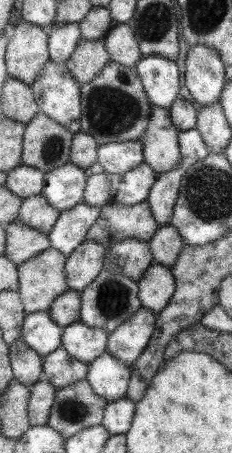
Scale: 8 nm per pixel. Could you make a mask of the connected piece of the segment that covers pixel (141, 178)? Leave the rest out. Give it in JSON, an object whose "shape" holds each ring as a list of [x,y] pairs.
{"shape":[[[145,162],[128,173],[112,174],[114,201],[129,206],[145,202],[158,177],[156,171]]]}

